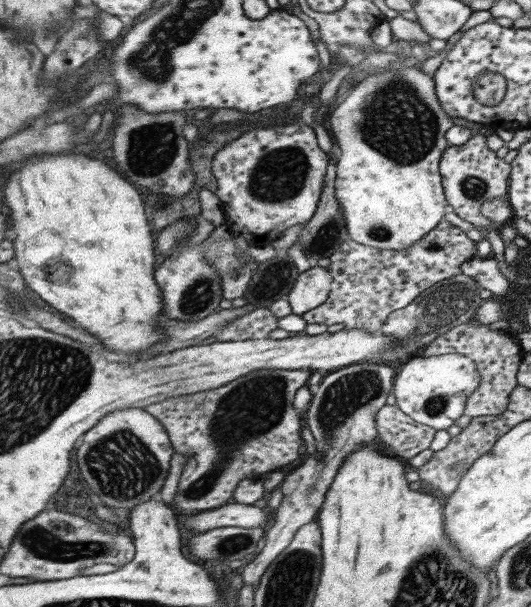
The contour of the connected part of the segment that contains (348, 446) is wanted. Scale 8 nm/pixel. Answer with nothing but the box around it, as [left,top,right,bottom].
[244,361,396,590]

